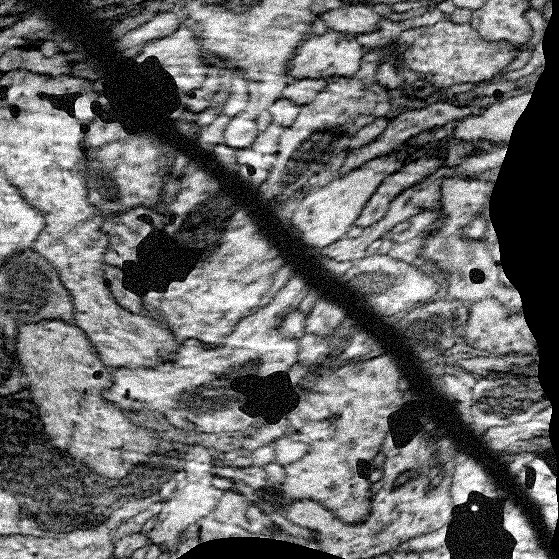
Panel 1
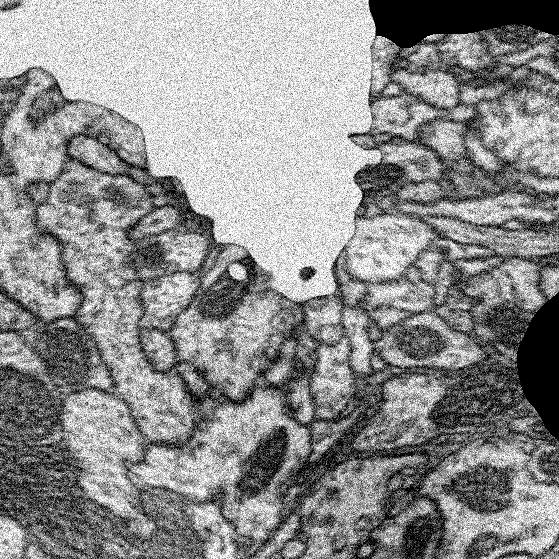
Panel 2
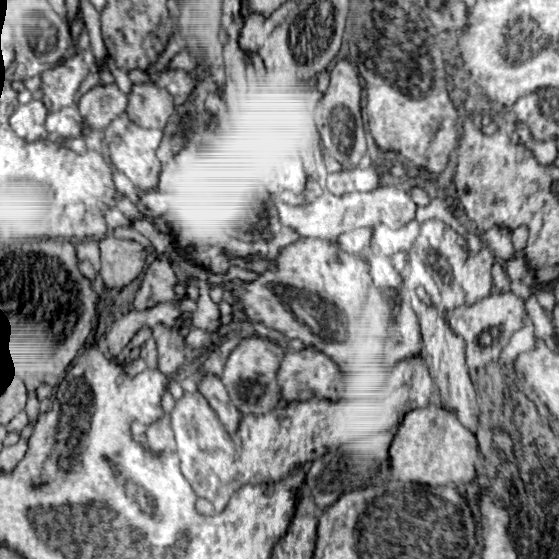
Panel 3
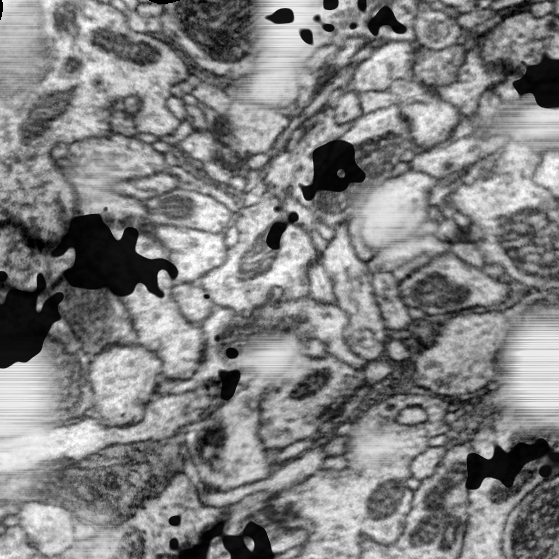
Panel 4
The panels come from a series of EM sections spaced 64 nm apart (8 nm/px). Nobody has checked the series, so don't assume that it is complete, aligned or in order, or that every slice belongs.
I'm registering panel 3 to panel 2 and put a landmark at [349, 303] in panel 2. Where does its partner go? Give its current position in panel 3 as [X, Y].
[322, 189]

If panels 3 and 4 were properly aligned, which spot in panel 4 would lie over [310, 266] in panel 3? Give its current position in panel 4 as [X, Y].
[299, 249]

